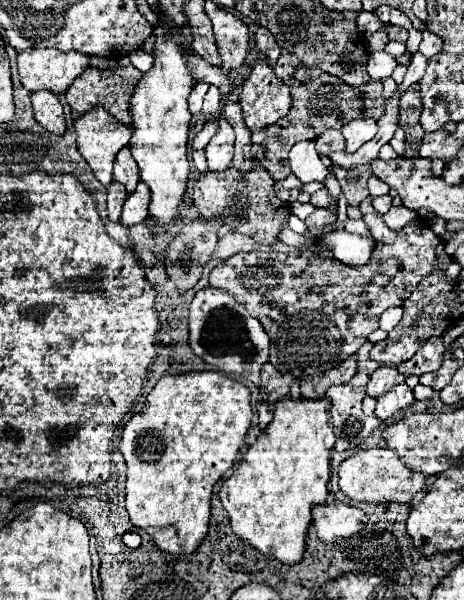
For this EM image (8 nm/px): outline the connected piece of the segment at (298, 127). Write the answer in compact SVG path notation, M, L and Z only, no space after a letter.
M283 53L277 59L277 65L273 71L285 85L289 85L291 97L293 97L293 107L281 121L277 121L275 125L265 129L263 143L255 147L255 159L259 161L259 165L263 165L269 171L269 175L275 181L281 181L283 177L291 174L287 153L297 141L317 139L327 129L341 129L343 125L347 125L353 119L361 119L361 117L379 119L383 113L385 101L381 95L383 93L381 81L371 79L369 83L361 85L359 97L357 97L355 89L349 87L345 81L341 81L339 77L333 77L321 69L305 67L299 61L299 57L293 53Z

